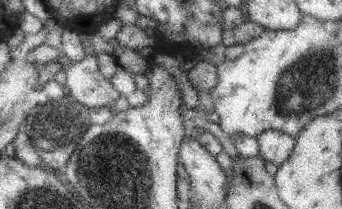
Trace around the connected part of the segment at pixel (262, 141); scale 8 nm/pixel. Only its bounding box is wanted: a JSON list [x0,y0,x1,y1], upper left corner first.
[255,130,295,166]

